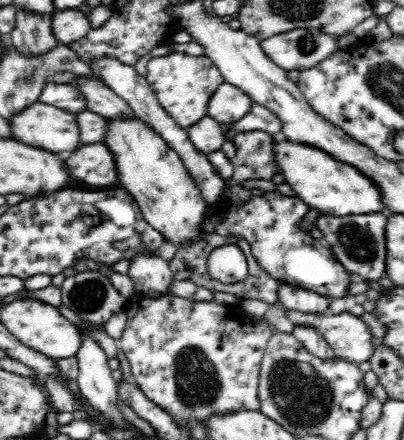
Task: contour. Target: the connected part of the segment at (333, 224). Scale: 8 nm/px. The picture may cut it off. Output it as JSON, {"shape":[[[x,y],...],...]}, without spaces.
{"shape":[[[383,213],[362,215],[345,215],[336,217],[328,214],[318,214],[315,227],[322,232],[325,243],[333,251],[336,259],[353,275],[358,275],[360,281],[377,281],[387,283],[386,273],[386,227],[388,216]]]}

